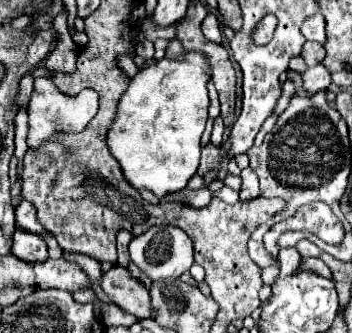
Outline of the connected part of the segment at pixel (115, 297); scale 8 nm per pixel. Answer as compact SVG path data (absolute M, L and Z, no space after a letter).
M114 265L110 271L102 273L100 289L108 295L112 303L116 303L126 313L132 313L136 317L152 317L148 289L140 285L128 273L128 269Z

